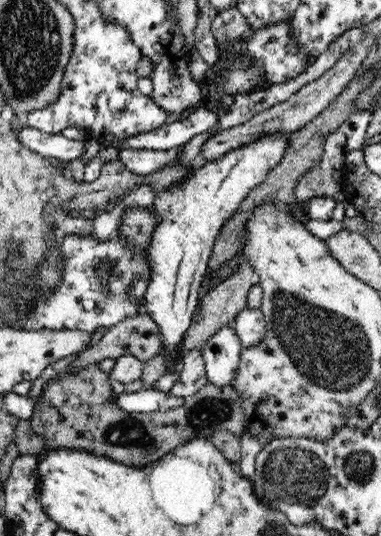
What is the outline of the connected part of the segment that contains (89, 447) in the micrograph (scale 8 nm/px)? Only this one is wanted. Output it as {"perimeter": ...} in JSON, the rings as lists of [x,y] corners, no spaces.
{"perimeter":[[[91,363],[74,373],[59,373],[43,386],[42,393],[36,398],[36,405],[29,421],[33,432],[43,436],[44,447],[39,455],[57,448],[74,448],[92,452],[95,456],[110,458],[113,462],[119,461],[127,466],[144,467],[159,460],[177,446],[184,445],[189,439],[209,439],[218,430],[226,430],[241,437],[245,430],[242,400],[230,384],[217,386],[208,382],[201,390],[188,397],[183,406],[168,411],[130,413],[119,408],[113,401],[116,392],[111,388],[110,379],[110,373],[101,370],[99,363]]]}

